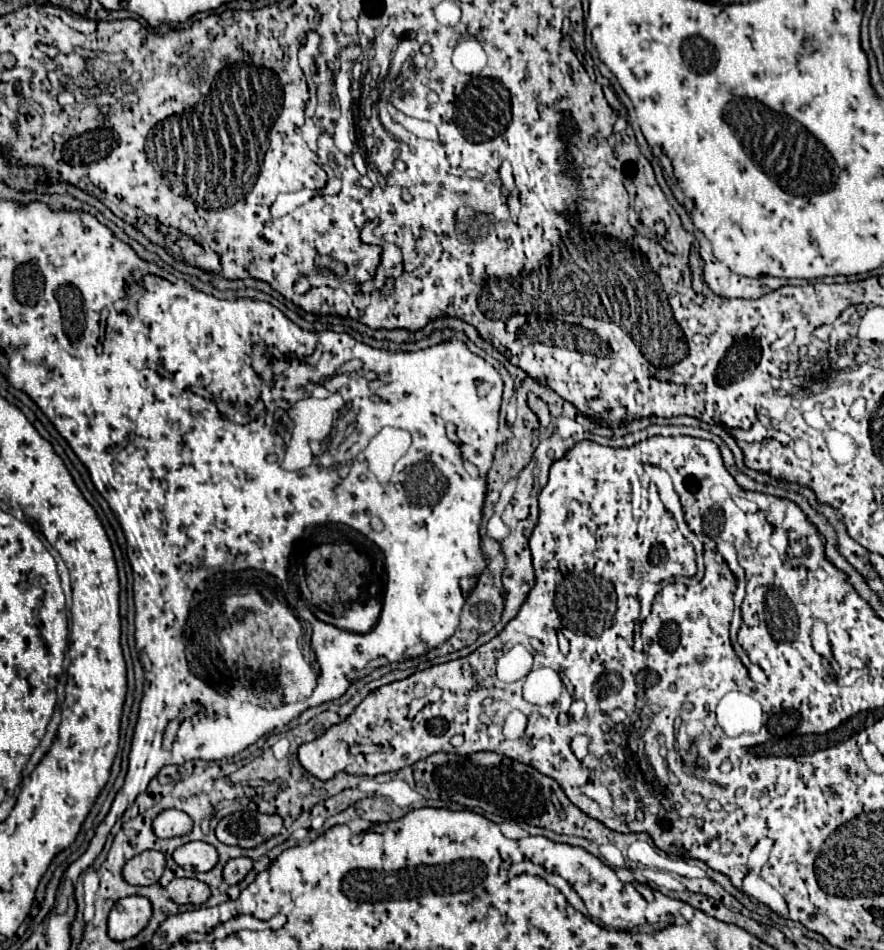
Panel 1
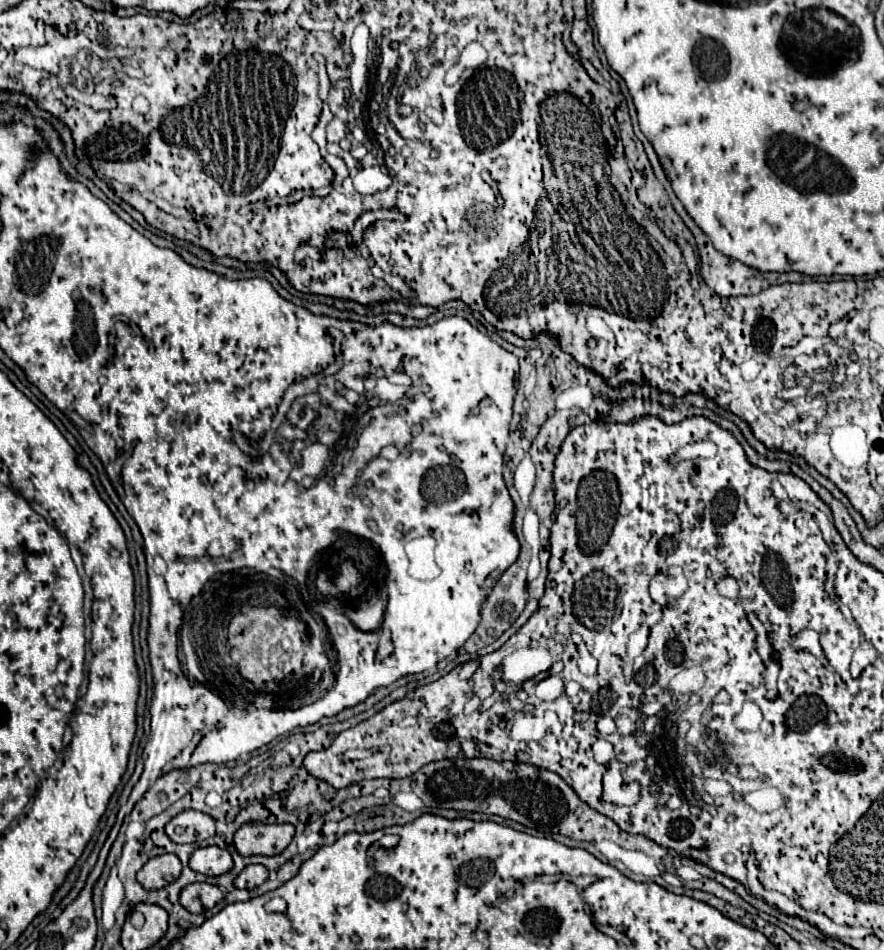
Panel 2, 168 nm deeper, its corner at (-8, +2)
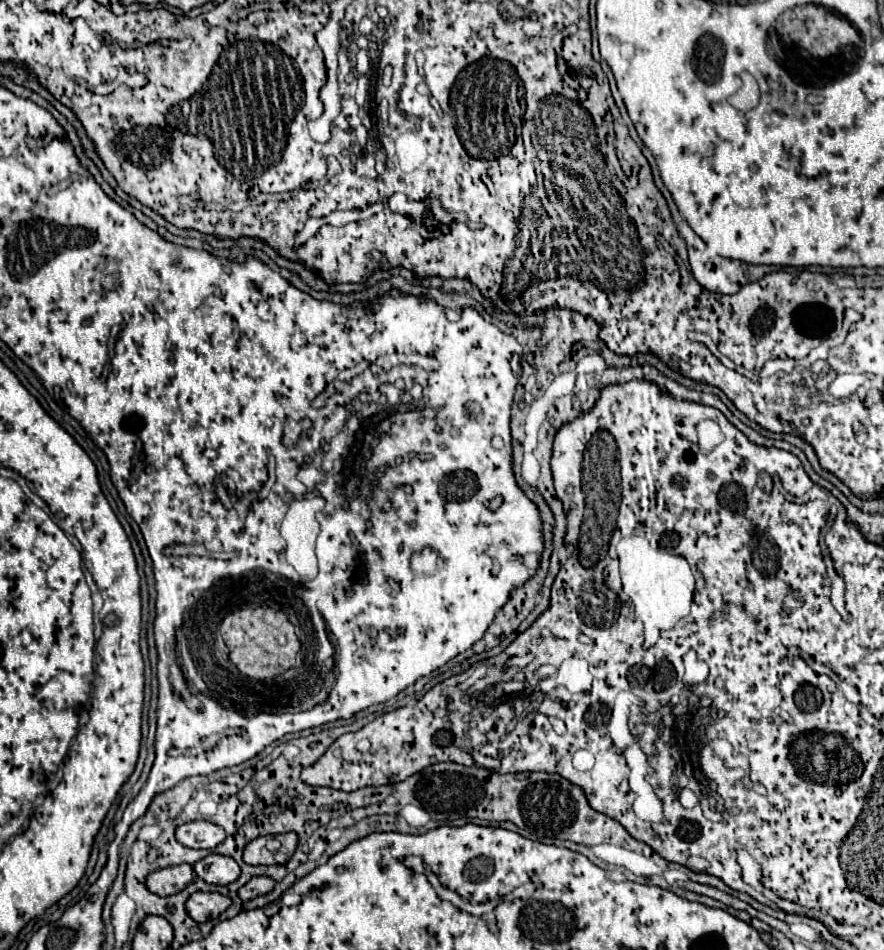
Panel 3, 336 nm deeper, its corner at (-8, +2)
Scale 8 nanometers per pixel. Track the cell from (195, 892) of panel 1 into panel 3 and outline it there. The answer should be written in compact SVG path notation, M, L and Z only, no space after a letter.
M196 891L194 895L188 897L186 901L186 909L188 915L196 921L196 923L204 923L210 919L216 919L222 911L226 911L230 907L230 897L224 897L220 893L206 893L206 891Z

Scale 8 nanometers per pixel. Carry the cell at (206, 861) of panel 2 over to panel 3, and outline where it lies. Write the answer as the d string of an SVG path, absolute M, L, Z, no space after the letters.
M210 853L198 863L194 863L194 871L200 879L204 879L206 883L214 883L214 885L228 885L236 881L240 875L238 863L232 857L218 855L218 853Z

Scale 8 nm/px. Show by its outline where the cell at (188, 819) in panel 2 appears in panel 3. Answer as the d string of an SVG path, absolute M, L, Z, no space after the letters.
M190 821L176 827L176 839L184 847L192 849L214 849L226 837L224 829L210 821Z

